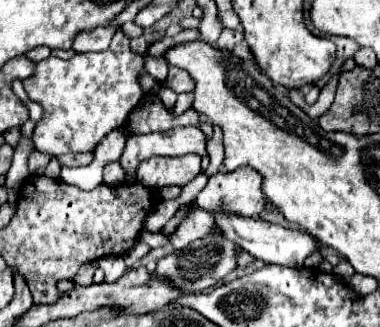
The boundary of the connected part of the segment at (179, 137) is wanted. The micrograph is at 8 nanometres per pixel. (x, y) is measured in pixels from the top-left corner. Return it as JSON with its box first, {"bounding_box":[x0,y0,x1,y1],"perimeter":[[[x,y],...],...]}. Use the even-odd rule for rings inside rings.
{"bounding_box":[120,126,208,184],"perimeter":[[[194,126],[174,128],[166,132],[150,132],[150,134],[130,134],[120,156],[120,166],[126,172],[124,184],[136,184],[136,170],[142,160],[150,156],[184,156],[184,154],[200,154],[204,156],[208,144],[208,136]]]}

